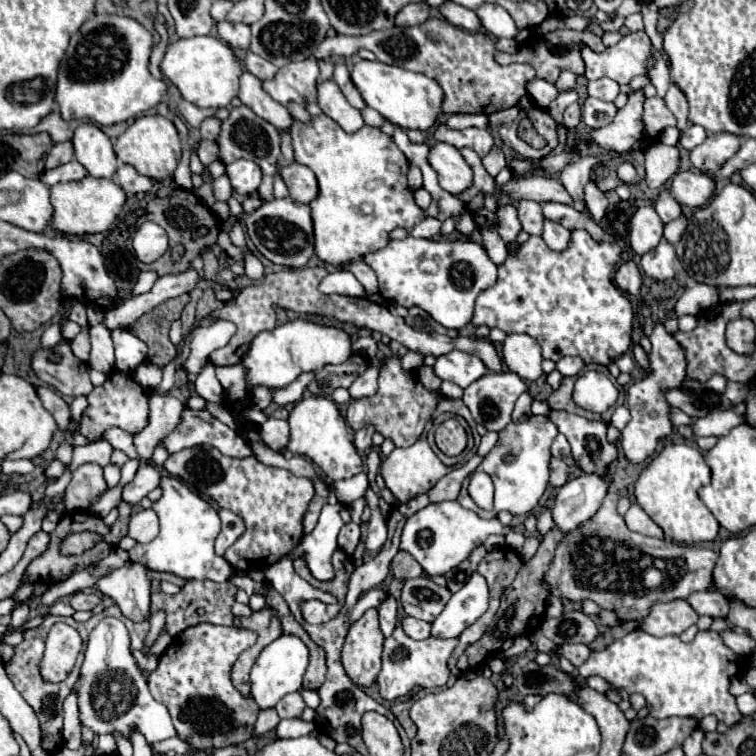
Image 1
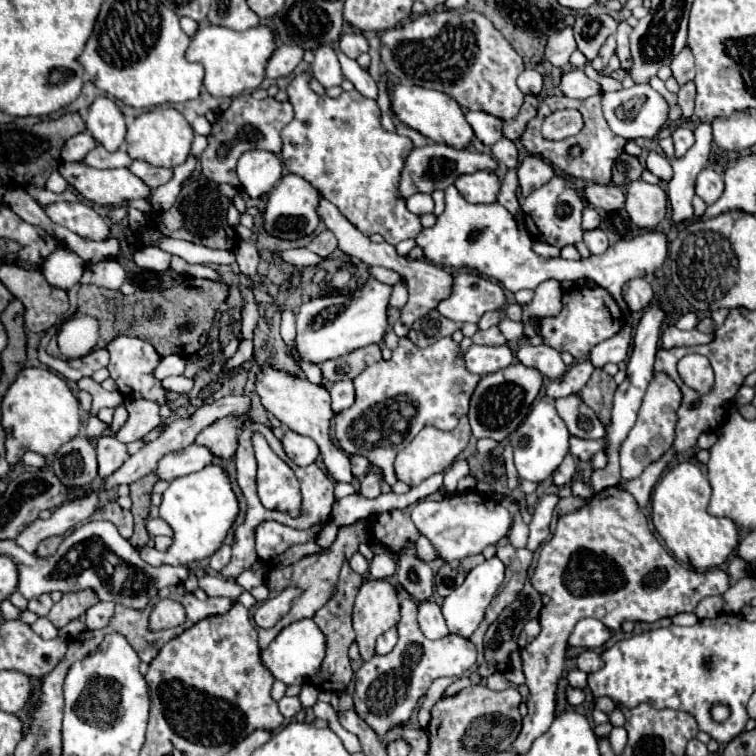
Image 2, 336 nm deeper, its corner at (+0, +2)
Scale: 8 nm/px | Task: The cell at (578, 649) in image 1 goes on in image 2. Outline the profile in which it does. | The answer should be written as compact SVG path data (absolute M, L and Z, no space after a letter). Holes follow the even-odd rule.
M585 649L585 651L577 657L577 667L579 667L581 671L585 671L585 673L593 673L593 671L599 671L599 669L603 667L603 661L601 661L599 653Z

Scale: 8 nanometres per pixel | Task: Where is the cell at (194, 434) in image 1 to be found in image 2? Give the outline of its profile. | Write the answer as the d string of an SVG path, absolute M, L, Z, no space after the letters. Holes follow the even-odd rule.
M259 431L253 433L251 441L259 465L257 489L263 507L271 511L287 511L293 517L299 515L301 493L295 473L283 459L273 453L273 449L267 445L265 437Z

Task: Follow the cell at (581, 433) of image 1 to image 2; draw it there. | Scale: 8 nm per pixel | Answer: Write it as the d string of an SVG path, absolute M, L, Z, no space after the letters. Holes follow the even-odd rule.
M569 395L569 397L557 399L555 409L559 417L565 421L571 435L579 439L603 439L605 437L605 427L579 397Z

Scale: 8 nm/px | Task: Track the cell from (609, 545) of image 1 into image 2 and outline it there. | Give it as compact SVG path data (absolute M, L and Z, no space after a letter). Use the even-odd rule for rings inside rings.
M607 487L601 493L593 495L593 499L577 509L575 513L559 517L555 535L551 541L547 541L541 547L537 567L531 575L531 585L539 591L549 595L549 605L541 609L539 621L541 621L541 633L525 647L521 649L523 657L523 673L527 677L527 687L531 689L531 697L527 699L529 713L523 719L523 729L519 737L513 741L511 751L525 755L531 747L531 743L541 737L555 719L555 691L557 691L557 679L563 673L563 661L567 651L567 637L575 623L583 617L595 617L601 623L605 623L611 631L619 631L623 621L657 621L661 617L675 617L677 613L689 613L697 607L697 603L703 597L709 595L723 595L731 581L727 571L721 567L713 567L707 571L697 571L691 567L681 565L651 533L647 527L647 519L643 511L637 507L631 493L627 493L621 487Z

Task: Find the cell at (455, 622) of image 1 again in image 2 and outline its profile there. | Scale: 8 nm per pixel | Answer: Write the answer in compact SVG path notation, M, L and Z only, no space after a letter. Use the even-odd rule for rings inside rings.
M491 557L485 563L471 569L465 583L461 587L457 587L449 597L445 597L441 609L443 609L443 617L447 621L449 633L455 633L455 635L461 635L461 637L471 637L475 633L475 629L483 621L487 605L491 603L493 595L497 593L499 585L503 583L503 573L505 573L503 563L497 557Z

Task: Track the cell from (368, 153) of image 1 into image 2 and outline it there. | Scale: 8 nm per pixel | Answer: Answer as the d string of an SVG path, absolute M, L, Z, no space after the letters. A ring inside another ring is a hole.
M311 73L297 75L285 89L295 109L293 121L283 129L283 163L287 169L307 179L325 199L329 199L363 235L375 233L391 245L417 237L421 221L409 213L399 197L399 173L411 153L413 143L397 133L387 133L379 123L379 105L359 91L343 91L337 99L317 95L309 87Z

